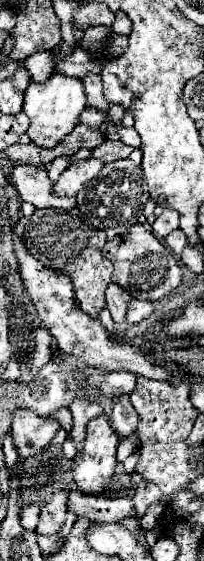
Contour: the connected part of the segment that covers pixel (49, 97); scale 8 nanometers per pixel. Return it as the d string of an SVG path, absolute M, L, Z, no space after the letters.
M55 74L51 82L43 82L39 86L31 82L29 88L25 90L25 102L23 102L23 112L31 120L27 136L41 148L53 148L61 138L65 138L77 126L77 118L85 110L85 106L87 98L79 78L67 78L63 74Z

